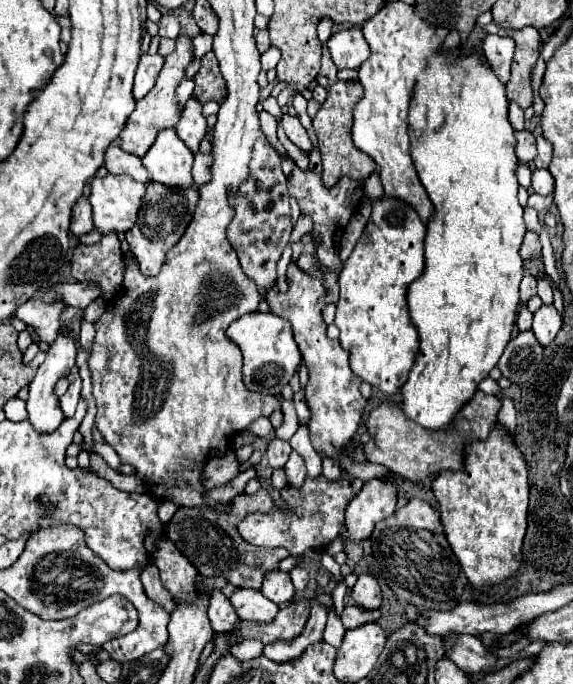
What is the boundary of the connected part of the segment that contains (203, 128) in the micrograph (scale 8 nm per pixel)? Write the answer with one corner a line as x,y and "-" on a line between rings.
189,97
185,111
181,115
179,125
175,127
177,135
187,143
187,147
191,147
193,151
199,151
199,143
203,139
203,135
207,133
207,123
203,117
203,103
197,97

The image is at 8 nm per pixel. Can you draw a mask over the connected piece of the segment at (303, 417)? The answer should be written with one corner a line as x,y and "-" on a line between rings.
301,389
297,395
295,395
295,401
293,401
295,409
297,409
297,415
299,415
299,423
301,425
307,425
309,417
311,417
311,411
309,411
309,405
305,401
305,389

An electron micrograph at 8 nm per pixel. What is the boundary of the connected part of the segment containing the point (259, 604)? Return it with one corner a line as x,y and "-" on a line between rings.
237,589
231,597
239,619
257,621
257,623
271,623
279,613
279,605
271,599
263,597
261,591
255,589

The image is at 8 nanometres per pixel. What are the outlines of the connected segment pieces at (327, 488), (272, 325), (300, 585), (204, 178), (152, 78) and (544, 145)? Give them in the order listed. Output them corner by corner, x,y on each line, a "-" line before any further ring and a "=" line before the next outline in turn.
345,475
339,481
327,481
325,477
319,477
319,479
305,479
301,489
285,487
281,491
281,497
291,505
293,513
281,513
279,509
273,509
269,515
261,513
247,515
239,523
239,535
247,539
251,545
285,547
291,555
301,555
309,547
325,551
325,547
339,535
345,507
353,499
353,489
351,481
=
247,313
229,325
229,339
243,351
243,381
251,391
263,395
281,395
283,387
291,381
301,365
301,353
291,333
291,325
273,313
=
295,567
295,569
291,569
289,573
291,573
291,581
293,581
295,589
297,589
297,591
305,589
305,585
307,585
307,571
301,569
301,567
=
211,152
197,153
195,155
192,175
194,184
199,186
203,183
207,183
211,179
210,167
213,162
=
159,53
141,55
141,61
139,61
139,67
135,73
135,87
133,87
135,99
143,99
143,95
147,95
147,91
151,91
151,87
157,81
159,71
163,69
163,63
165,63
165,57
=
539,135
537,137
537,157
535,157
535,167
539,169
539,167
549,167
549,163
551,163
551,153
553,153
553,147
551,147
551,143
543,137
543,135

